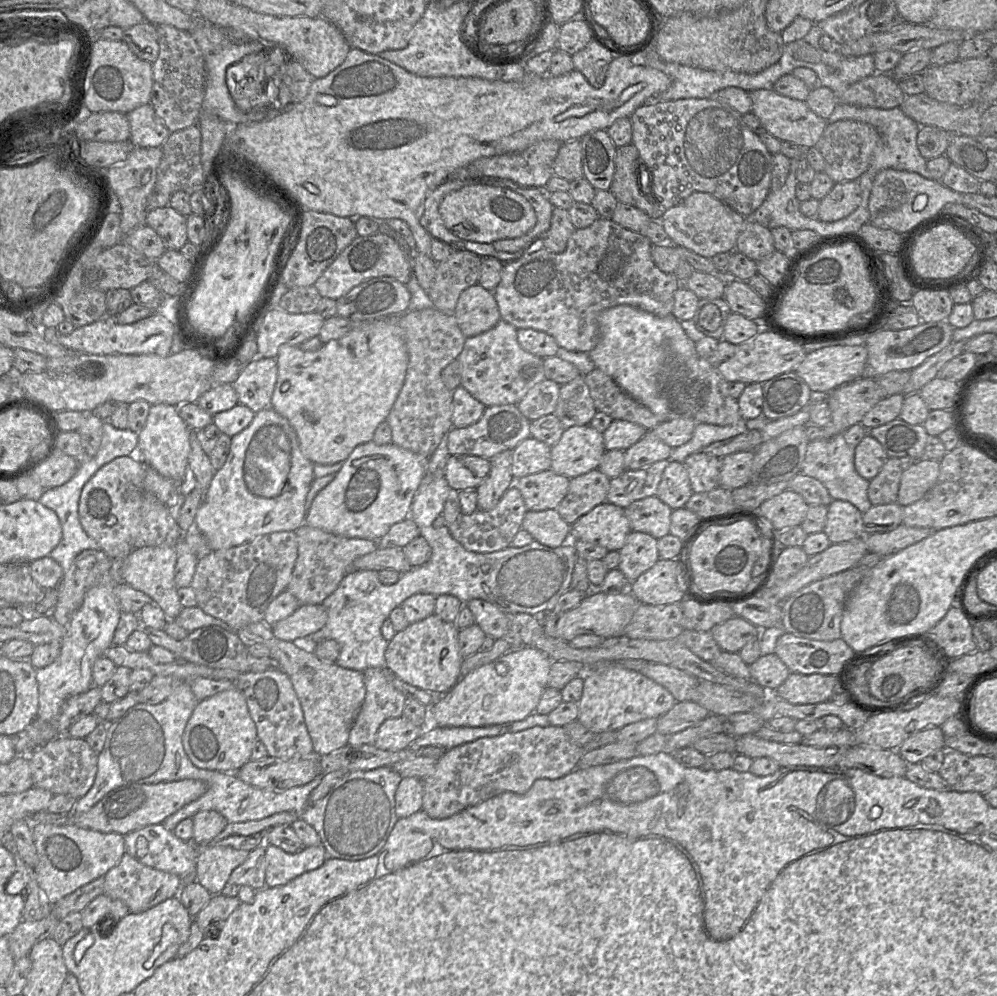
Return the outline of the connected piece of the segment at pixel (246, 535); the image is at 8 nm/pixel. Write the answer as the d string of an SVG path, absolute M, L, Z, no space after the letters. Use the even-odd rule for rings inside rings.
M272 407L257 412L251 424L232 437L225 464L215 472L204 500L198 508L195 525L212 551L240 546L279 531L296 531L305 523L306 496L314 480L314 463L301 452L295 430L289 421Z

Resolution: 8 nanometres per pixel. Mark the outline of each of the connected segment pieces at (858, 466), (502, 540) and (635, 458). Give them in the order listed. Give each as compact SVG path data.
M869 433L855 447L854 466L860 476L873 479L888 459L882 445Z
M511 486L499 503L491 510L477 509L470 515L461 514L456 521L447 524L453 538L466 550L478 553L491 553L511 546L528 509L521 492L516 486Z
M648 431L638 442L624 451L626 469L638 470L660 460L669 460L672 447Z

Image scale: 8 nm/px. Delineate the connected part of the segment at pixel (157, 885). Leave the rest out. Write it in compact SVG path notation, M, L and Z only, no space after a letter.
M128 853L123 855L120 862L111 868L104 878L104 894L122 901L131 913L146 911L169 898L178 896L182 889L180 876L144 865Z

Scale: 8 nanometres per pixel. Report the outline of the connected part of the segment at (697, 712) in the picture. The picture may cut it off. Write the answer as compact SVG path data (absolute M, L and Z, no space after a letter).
M676 702L664 715L657 719L657 733L671 736L688 729L706 719L710 713L696 702Z

